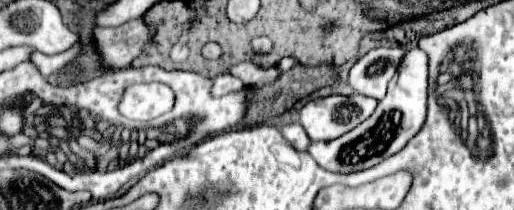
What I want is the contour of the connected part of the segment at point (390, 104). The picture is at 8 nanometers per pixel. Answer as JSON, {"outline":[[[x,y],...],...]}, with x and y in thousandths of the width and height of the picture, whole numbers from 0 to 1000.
{"outline":[[[802,229],[786,257],[770,362],[755,400],[751,457],[735,486],[735,514],[720,562],[677,638],[642,676],[607,676],[599,724],[607,752],[642,819],[696,819],[724,800],[747,752],[778,724],[798,657],[805,657],[829,571],[829,457],[833,457],[833,267],[817,229]]]}

